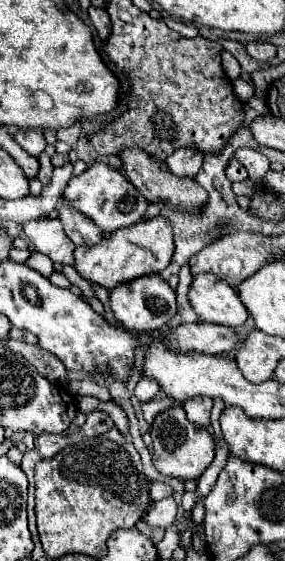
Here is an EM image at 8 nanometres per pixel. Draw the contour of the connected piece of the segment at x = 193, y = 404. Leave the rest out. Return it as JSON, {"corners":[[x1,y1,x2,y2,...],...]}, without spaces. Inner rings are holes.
{"corners":[[192,397,182,403,188,421,208,427,210,425,210,411,212,411,212,399,210,397]]}

